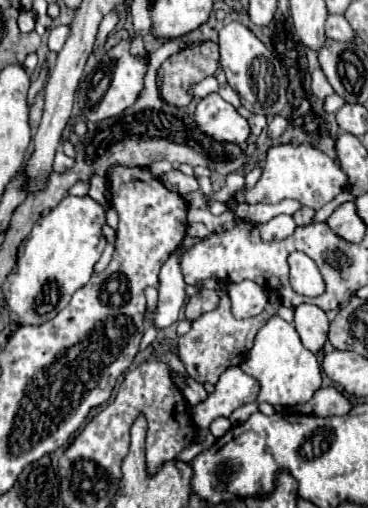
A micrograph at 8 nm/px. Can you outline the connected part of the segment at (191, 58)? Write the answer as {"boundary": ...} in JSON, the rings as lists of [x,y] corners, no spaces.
{"boundary":[[[205,41],[203,45],[191,45],[171,55],[157,69],[157,87],[161,99],[169,105],[185,107],[191,101],[191,97],[187,97],[187,85],[213,75],[217,65],[219,47],[213,41]]]}

